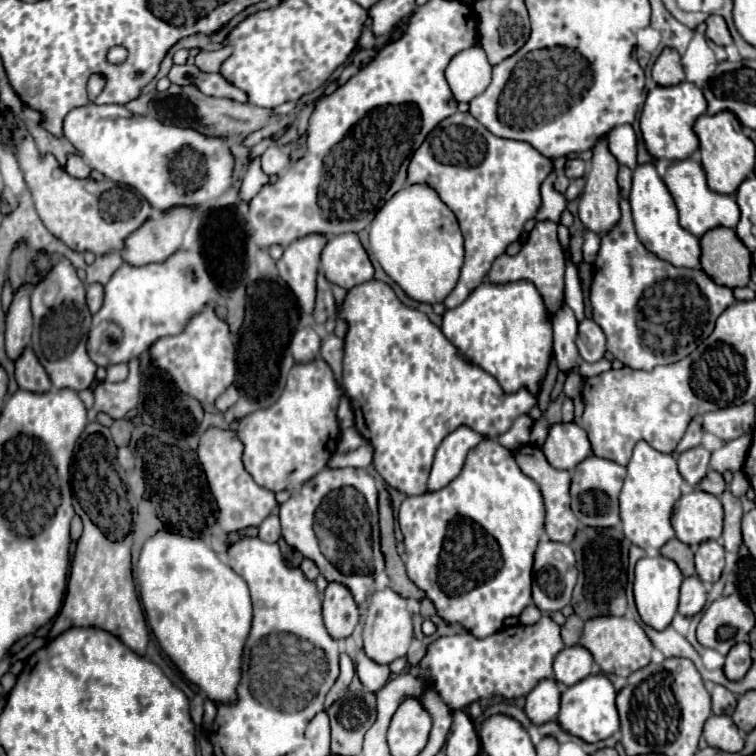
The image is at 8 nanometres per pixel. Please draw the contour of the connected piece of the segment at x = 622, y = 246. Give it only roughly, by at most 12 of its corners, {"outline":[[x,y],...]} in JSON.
{"outline":[[602,235],[590,303],[608,351],[650,371],[688,357],[736,299],[636,237]]}

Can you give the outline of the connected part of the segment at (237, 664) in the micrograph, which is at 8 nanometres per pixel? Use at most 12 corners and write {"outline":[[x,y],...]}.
{"outline":[[160,531],[136,579],[162,651],[236,701],[252,627],[229,533]]}

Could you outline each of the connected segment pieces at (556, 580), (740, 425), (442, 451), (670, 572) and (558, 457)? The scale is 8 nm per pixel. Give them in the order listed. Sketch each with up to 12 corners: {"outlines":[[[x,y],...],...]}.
{"outlines":[[[542,537],[534,553],[532,599],[542,613],[572,599],[572,547]],[[752,403],[702,415],[704,433],[742,437],[754,423]],[[462,425],[438,447],[428,491],[446,487],[482,435]],[[662,555],[636,563],[634,599],[646,625],[672,623],[682,573]],[[554,423],[542,451],[556,469],[570,471],[592,455],[584,429]]]}

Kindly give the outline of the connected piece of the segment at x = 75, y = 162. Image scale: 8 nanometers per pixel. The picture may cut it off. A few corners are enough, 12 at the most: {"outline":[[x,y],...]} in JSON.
{"outline":[[78,155],[68,157],[66,171],[88,179],[90,169]]}

